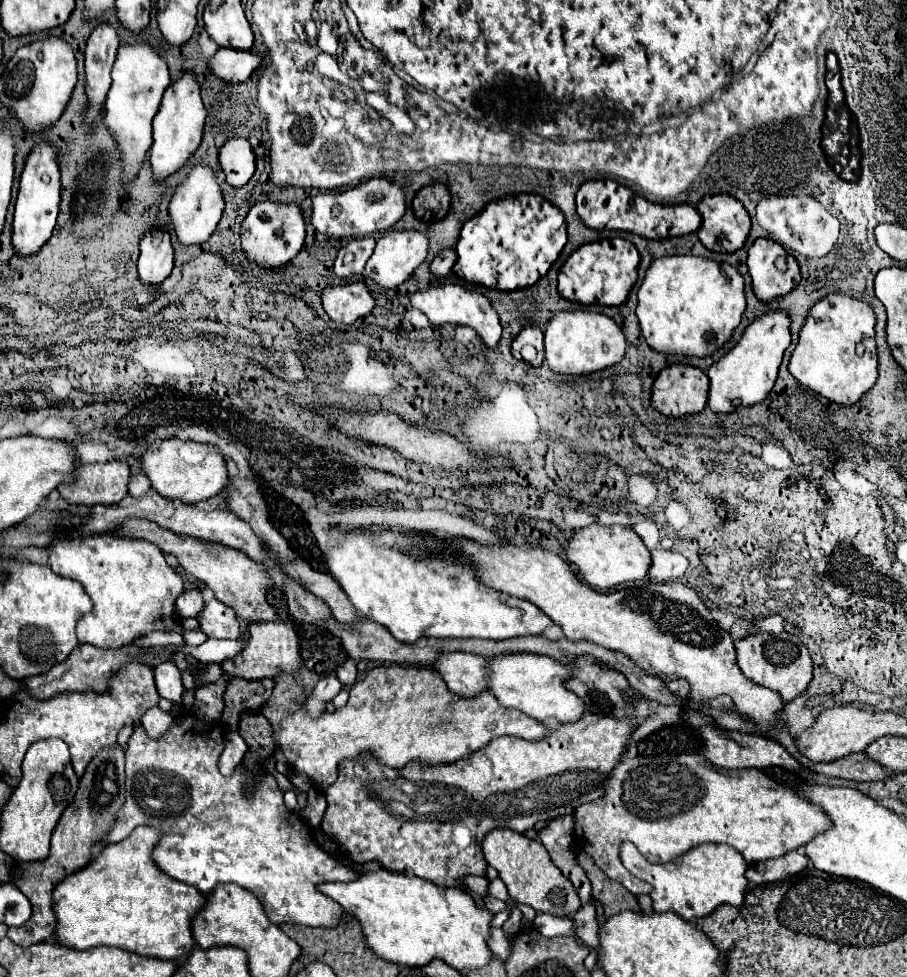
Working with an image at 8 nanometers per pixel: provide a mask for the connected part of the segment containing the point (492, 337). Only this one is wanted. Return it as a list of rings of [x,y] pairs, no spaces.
[[[438,284],[438,286],[428,286],[424,290],[414,292],[410,296],[410,300],[412,300],[412,306],[422,310],[428,316],[428,320],[436,326],[442,326],[442,324],[472,326],[480,334],[480,338],[486,342],[486,346],[496,346],[502,336],[502,326],[500,326],[498,314],[492,308],[490,300],[480,292],[470,292],[458,284]]]

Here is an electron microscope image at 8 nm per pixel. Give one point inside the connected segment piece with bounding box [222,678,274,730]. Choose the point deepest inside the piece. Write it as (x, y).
(241, 695)

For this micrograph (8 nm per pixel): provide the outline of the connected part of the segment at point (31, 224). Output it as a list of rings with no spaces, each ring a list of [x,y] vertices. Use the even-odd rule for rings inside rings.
[[[40,142],[32,148],[24,172],[20,176],[20,190],[16,200],[16,212],[14,212],[14,234],[12,244],[22,256],[34,254],[40,250],[40,246],[48,240],[52,234],[52,228],[56,224],[58,208],[60,208],[60,162],[58,162],[58,148],[50,142]]]

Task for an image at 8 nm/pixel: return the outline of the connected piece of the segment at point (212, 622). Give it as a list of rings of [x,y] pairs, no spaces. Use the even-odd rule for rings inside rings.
[[[212,600],[208,602],[202,612],[198,614],[200,630],[208,638],[238,638],[240,636],[240,622],[238,616],[226,604]]]

